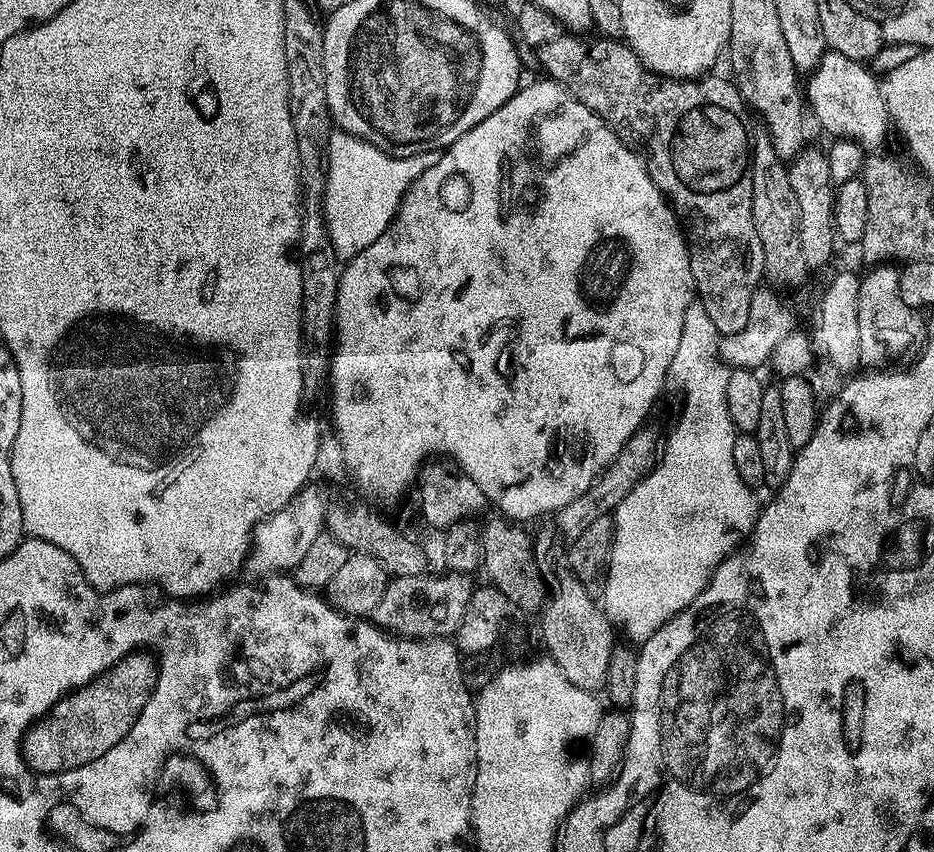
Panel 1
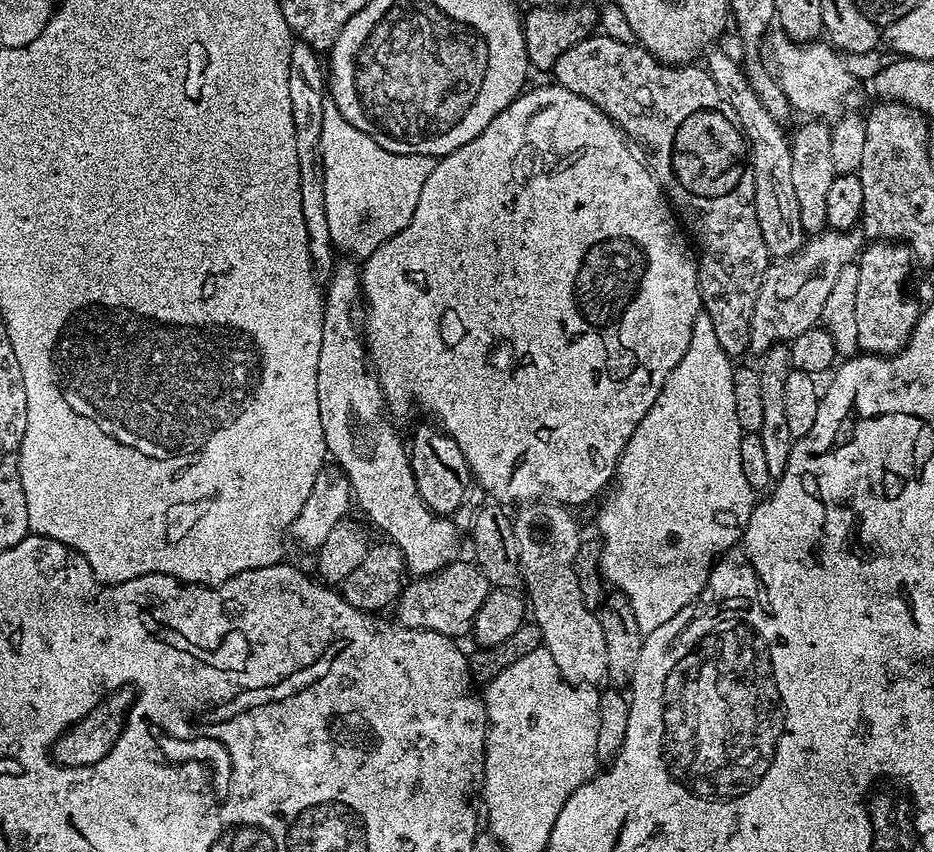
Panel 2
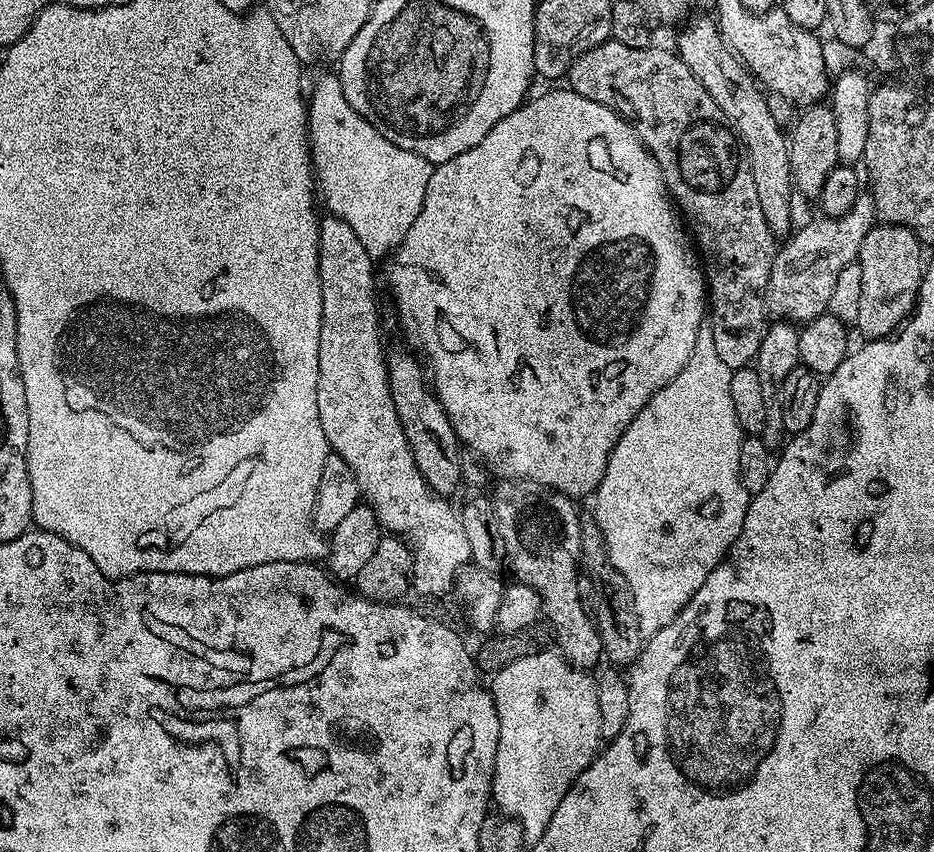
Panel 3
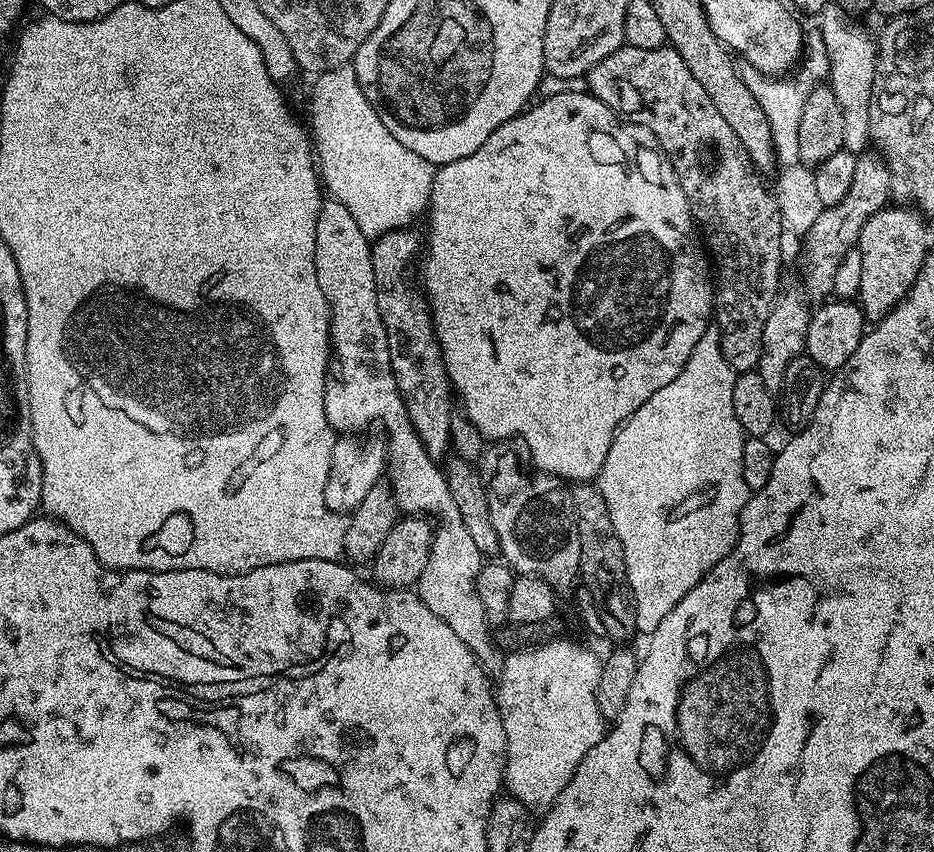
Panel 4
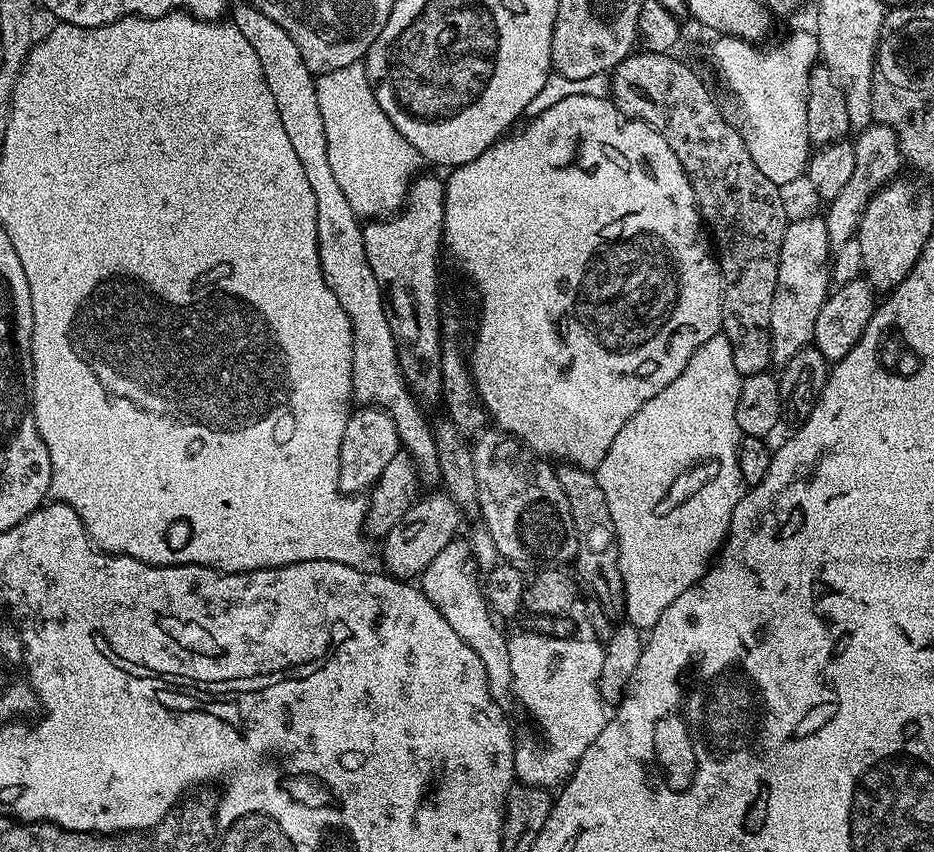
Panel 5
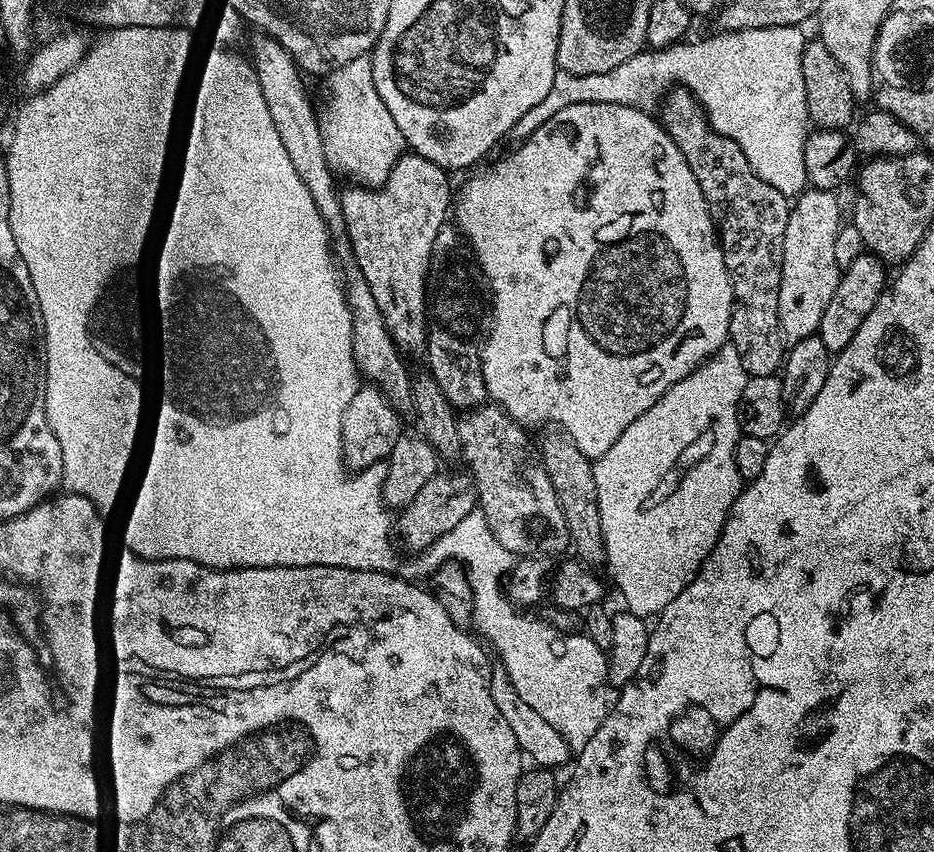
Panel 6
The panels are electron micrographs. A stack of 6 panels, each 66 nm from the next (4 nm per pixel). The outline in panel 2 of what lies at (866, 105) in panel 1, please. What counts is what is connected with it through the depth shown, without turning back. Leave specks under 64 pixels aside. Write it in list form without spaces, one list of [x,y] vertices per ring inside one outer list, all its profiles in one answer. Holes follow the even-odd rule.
[[[776,30],[767,37],[766,52],[767,44],[768,52],[772,55],[770,64],[776,81],[782,86],[782,92],[797,113],[801,112],[804,118],[836,118],[841,115],[845,107],[843,104],[847,102],[856,80],[852,77],[851,70],[844,65],[845,57],[831,43],[797,44],[783,32]]]

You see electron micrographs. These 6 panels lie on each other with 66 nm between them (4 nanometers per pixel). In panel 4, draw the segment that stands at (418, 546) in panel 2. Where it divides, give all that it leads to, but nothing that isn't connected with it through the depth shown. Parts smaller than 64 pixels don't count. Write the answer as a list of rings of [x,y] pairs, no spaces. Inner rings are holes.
[[[333,198],[325,199],[321,203],[318,222],[314,226],[314,270],[318,274],[318,286],[322,286],[322,294],[326,294],[328,314],[332,318],[330,348],[334,353],[334,378],[329,379],[328,387],[324,389],[324,409],[328,424],[336,434],[360,434],[363,428],[376,423],[380,423],[388,431],[386,476],[390,481],[397,509],[410,516],[423,516],[436,522],[441,520],[441,524],[435,525],[432,549],[426,558],[426,570],[422,570],[420,579],[414,585],[414,591],[423,604],[430,607],[430,610],[438,615],[438,618],[442,618],[442,622],[466,643],[485,672],[490,676],[498,676],[504,668],[505,653],[496,645],[485,614],[485,604],[476,588],[476,578],[480,575],[482,567],[482,554],[478,546],[474,546],[474,538],[470,538],[470,530],[462,522],[462,514],[458,514],[458,506],[450,494],[445,471],[436,466],[437,461],[426,450],[422,438],[418,438],[418,430],[414,430],[406,414],[406,406],[396,385],[394,370],[390,366],[386,326],[382,326],[382,314],[378,314],[378,290],[374,278],[372,244],[366,234],[358,228],[358,223],[350,211],[346,210],[346,206]]]

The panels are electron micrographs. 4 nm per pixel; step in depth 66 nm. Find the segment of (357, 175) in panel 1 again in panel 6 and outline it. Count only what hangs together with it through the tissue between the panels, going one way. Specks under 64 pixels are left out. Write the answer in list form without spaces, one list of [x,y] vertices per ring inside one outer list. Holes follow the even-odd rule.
[[[371,55],[359,56],[327,77],[330,102],[328,116],[321,123],[326,154],[333,167],[340,168],[367,187],[380,187],[393,166],[405,155],[407,140],[386,108],[374,80]]]

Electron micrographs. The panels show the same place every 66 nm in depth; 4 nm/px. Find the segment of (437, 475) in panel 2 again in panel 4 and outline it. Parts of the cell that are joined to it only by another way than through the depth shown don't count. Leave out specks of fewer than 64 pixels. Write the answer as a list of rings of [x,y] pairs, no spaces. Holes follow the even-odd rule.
[[[412,230],[386,233],[372,244],[378,314],[382,314],[382,326],[386,326],[390,366],[394,370],[396,385],[402,394],[406,414],[414,430],[418,430],[418,438],[422,438],[431,456],[441,458],[444,455],[447,457],[450,452],[454,393],[448,380],[440,343],[436,341],[436,325],[432,323],[427,299],[414,283],[414,265],[421,252],[421,237],[419,240]]]

